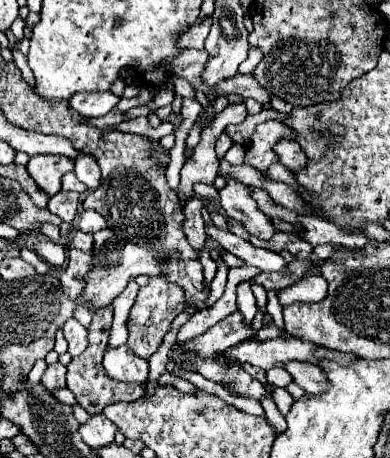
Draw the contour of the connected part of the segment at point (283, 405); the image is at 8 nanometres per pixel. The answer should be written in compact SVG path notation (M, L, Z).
M277 387L273 391L273 401L275 401L277 409L281 411L281 415L287 415L289 409L291 409L291 405L293 405L293 397L289 395L289 391L285 387Z

